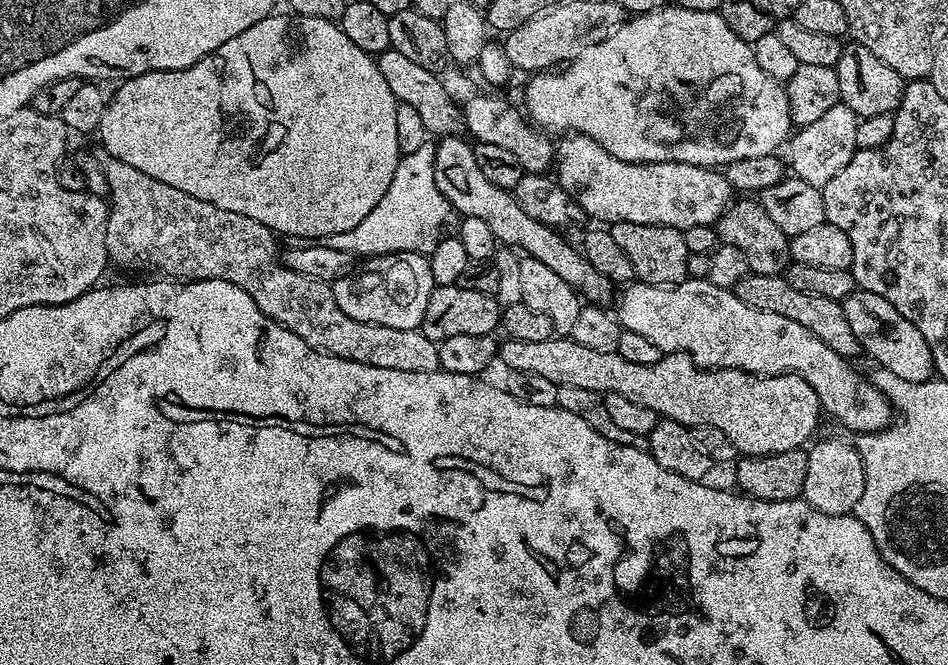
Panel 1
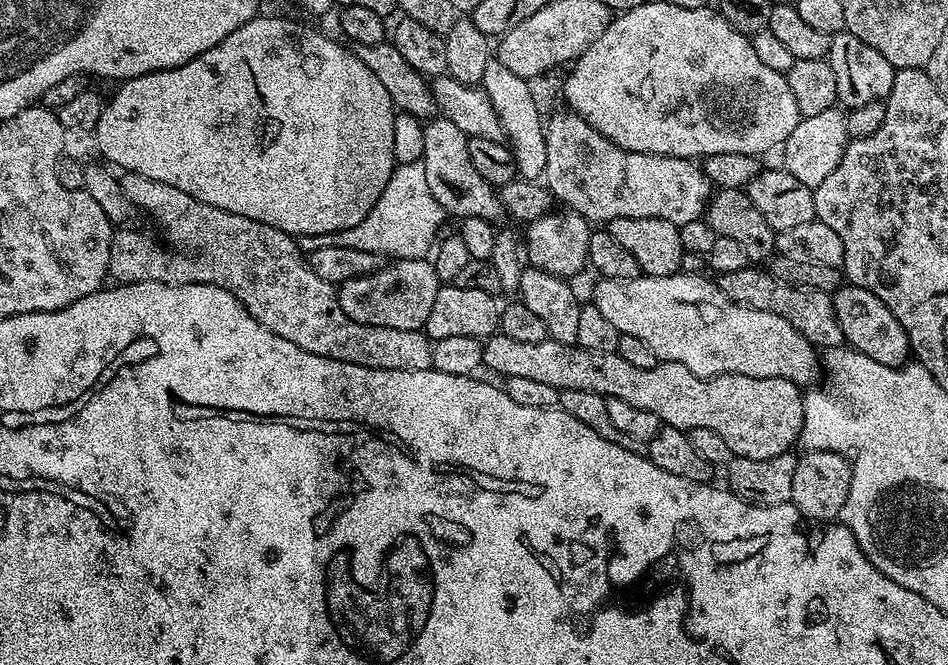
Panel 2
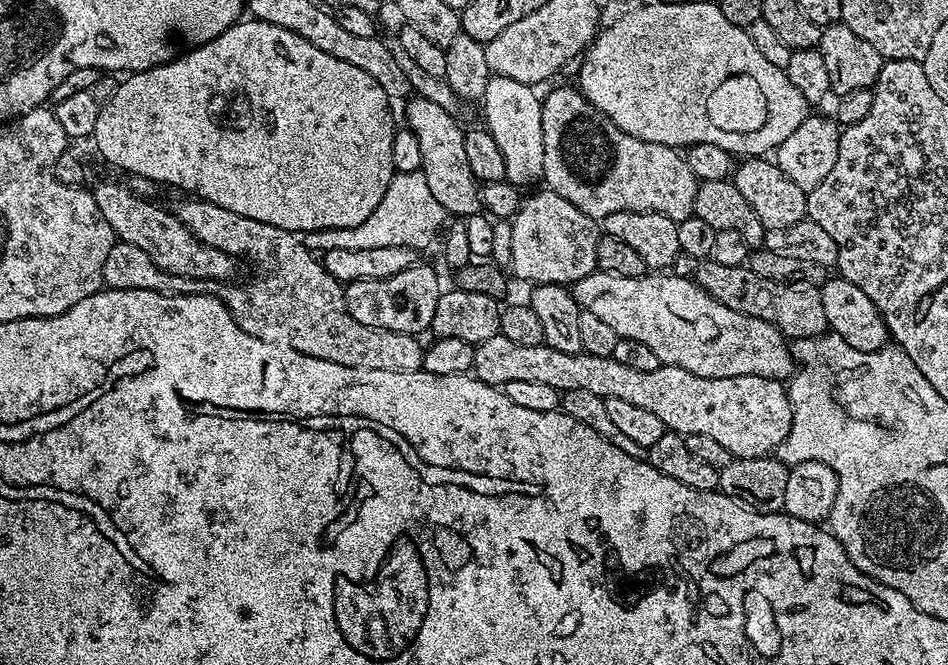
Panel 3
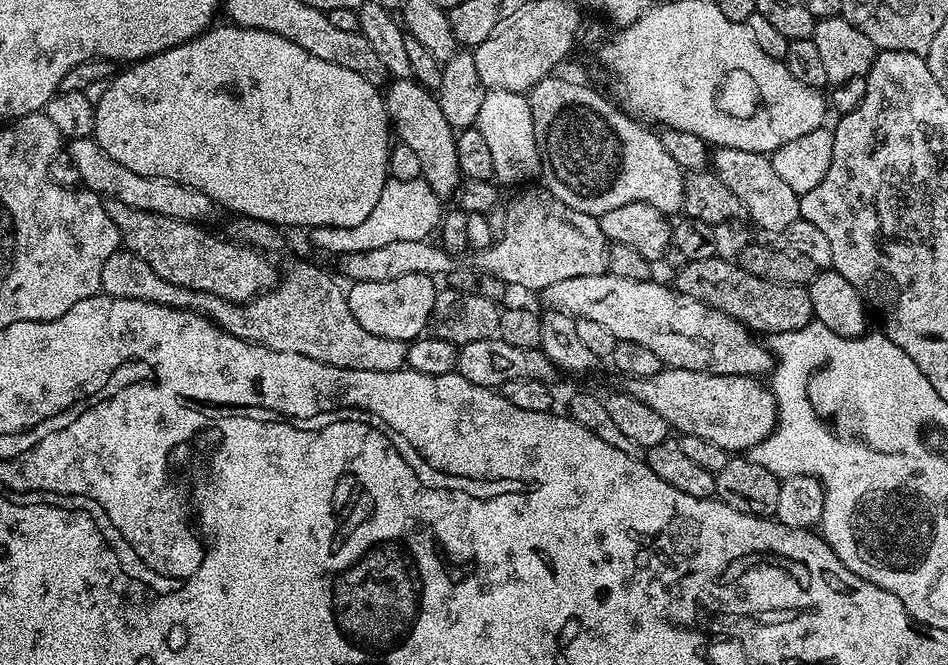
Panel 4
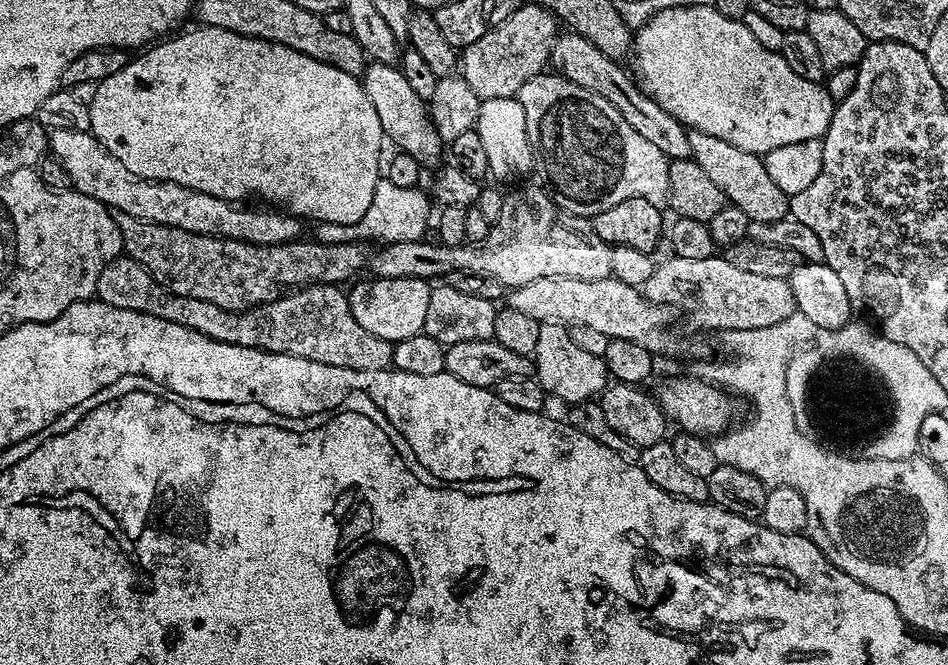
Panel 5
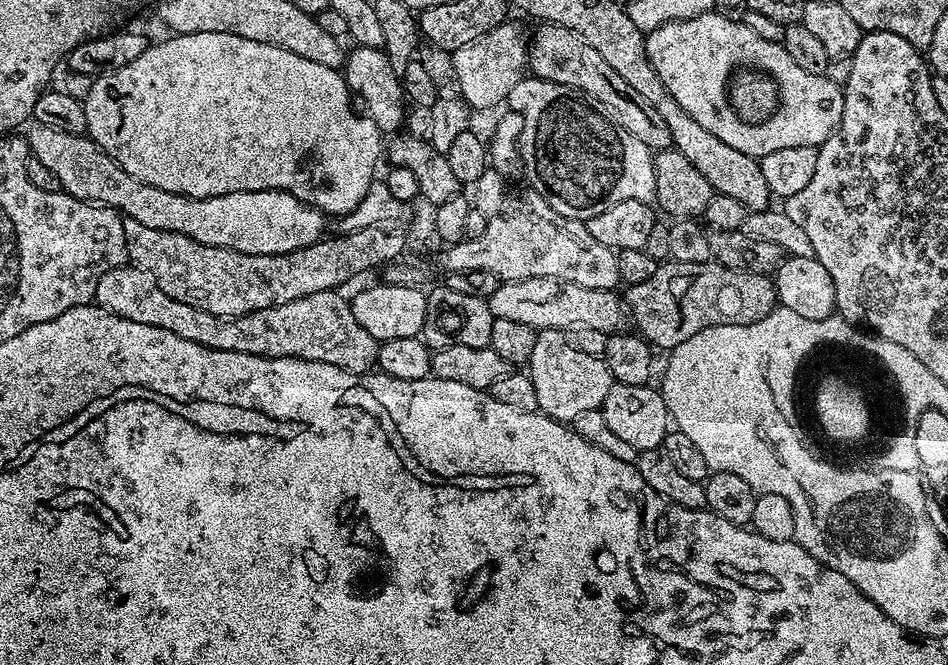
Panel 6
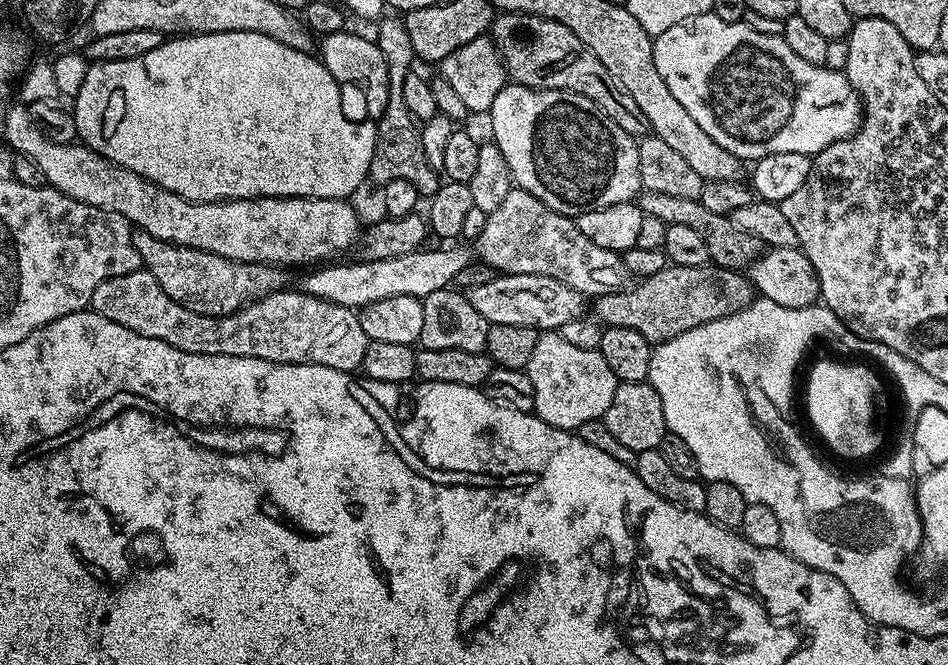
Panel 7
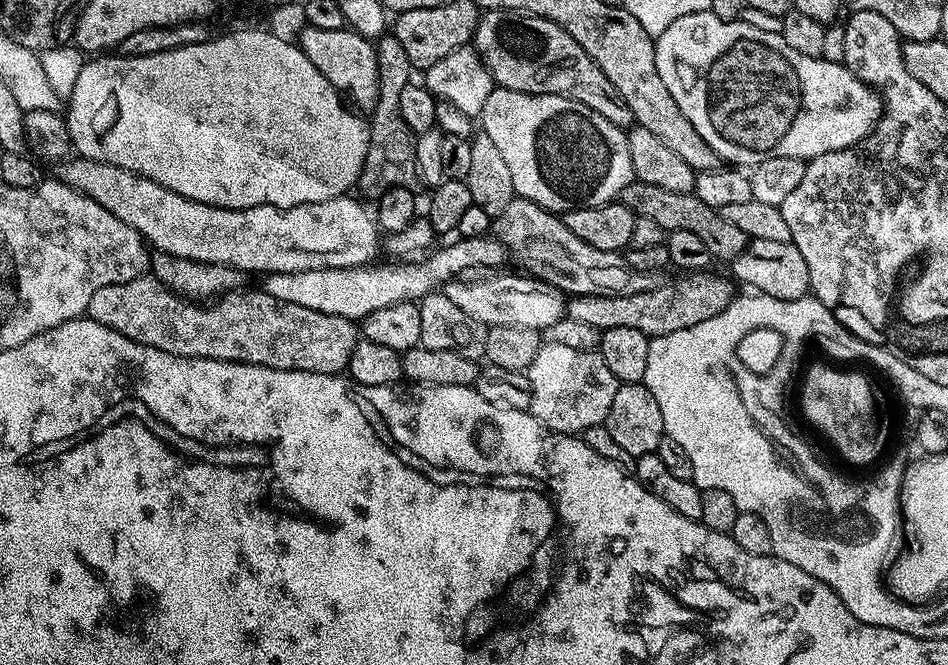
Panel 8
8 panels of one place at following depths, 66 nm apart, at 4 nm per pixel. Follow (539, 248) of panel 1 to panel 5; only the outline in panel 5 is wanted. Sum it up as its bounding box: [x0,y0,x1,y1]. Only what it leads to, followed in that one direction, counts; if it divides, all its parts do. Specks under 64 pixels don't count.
[362,63,442,166]

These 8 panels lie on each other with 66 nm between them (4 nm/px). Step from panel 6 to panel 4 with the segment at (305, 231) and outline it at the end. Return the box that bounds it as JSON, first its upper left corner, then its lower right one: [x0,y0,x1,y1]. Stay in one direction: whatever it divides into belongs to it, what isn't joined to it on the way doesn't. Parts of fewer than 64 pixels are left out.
[68,137,214,222]

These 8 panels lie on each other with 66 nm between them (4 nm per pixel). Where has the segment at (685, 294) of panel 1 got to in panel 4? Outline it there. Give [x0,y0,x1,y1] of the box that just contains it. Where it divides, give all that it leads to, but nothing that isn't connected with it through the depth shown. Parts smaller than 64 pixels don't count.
[542,274,774,378]

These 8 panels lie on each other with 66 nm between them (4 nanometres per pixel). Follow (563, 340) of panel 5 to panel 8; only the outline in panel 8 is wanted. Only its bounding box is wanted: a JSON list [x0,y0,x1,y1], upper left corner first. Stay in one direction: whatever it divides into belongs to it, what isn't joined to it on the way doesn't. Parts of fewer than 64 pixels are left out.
[526,342,618,434]

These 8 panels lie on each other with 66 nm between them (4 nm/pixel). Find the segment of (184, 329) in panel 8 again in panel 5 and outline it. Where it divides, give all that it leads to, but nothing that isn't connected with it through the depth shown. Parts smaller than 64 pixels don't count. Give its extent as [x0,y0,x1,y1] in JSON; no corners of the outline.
[95,254,393,370]

